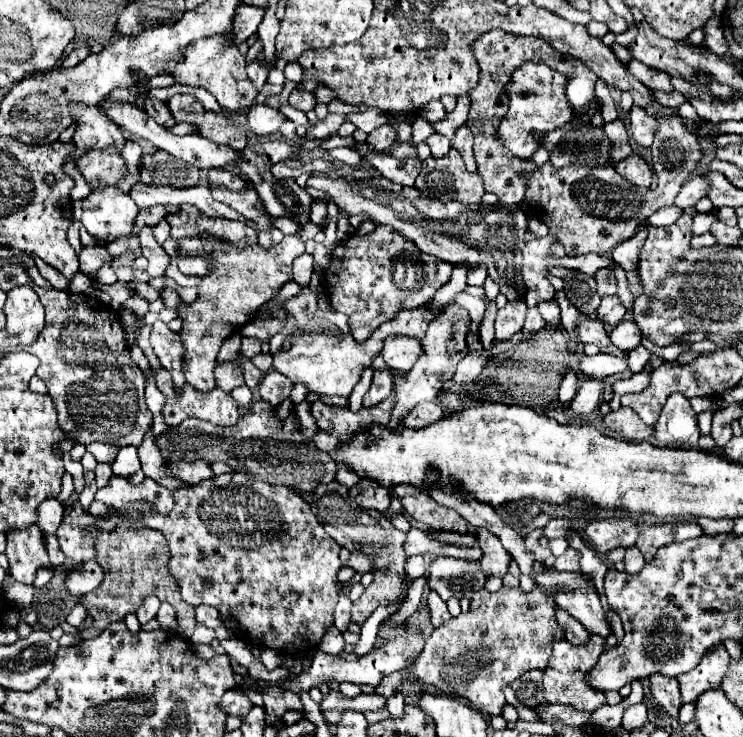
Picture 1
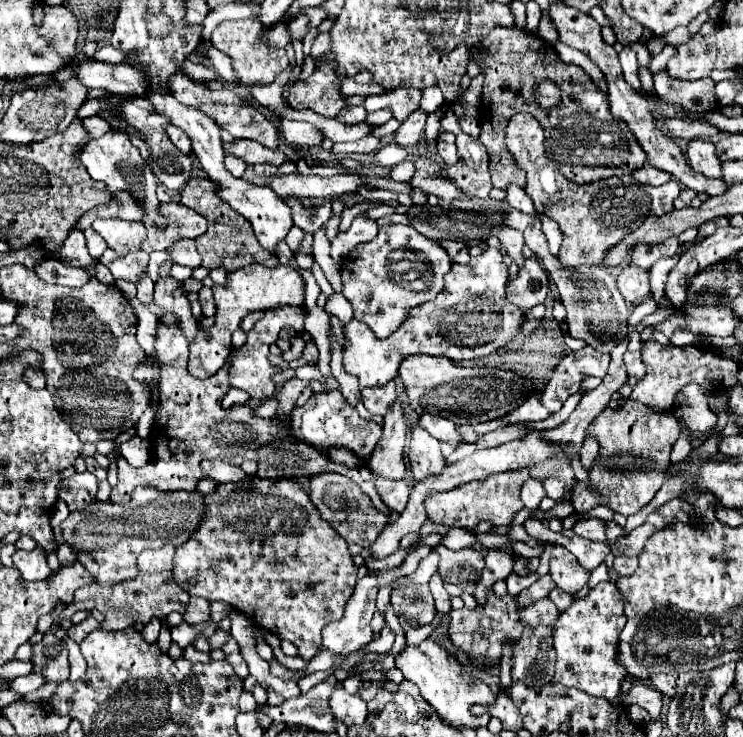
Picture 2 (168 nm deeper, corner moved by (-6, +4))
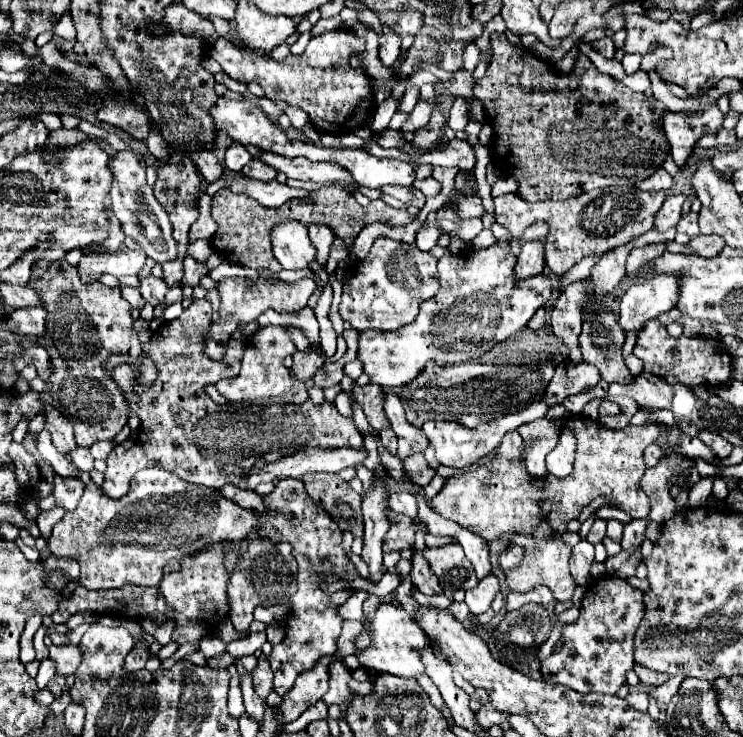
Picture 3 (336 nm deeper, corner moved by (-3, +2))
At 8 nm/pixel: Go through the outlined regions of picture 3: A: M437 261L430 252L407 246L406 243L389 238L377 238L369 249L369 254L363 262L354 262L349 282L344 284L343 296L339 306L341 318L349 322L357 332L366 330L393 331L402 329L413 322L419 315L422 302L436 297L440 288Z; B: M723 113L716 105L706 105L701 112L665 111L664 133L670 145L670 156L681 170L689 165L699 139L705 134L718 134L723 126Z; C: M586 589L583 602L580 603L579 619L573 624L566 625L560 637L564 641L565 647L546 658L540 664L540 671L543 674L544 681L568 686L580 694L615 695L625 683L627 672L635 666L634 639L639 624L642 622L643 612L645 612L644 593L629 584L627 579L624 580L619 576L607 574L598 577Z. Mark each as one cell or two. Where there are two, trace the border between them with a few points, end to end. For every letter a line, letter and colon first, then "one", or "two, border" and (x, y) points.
A: one
B: one
C: one

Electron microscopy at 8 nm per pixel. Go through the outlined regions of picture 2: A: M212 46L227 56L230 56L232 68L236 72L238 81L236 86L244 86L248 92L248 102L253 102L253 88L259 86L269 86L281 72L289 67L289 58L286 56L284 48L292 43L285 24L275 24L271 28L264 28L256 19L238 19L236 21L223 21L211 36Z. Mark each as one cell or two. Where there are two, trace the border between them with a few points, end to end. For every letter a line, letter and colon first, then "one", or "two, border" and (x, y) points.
A: two, border (267, 29), (262, 35), (262, 39), (271, 46), (283, 48)

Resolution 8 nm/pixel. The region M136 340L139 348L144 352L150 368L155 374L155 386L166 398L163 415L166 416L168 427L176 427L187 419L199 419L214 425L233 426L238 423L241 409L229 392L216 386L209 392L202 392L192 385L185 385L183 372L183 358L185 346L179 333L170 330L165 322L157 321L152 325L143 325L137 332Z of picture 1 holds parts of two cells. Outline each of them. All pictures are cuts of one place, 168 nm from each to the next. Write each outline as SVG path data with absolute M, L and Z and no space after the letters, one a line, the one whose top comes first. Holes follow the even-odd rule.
M157 321L152 327L150 343L164 368L169 370L177 390L185 385L183 358L185 346L179 333L170 330L165 322Z
M152 325L141 326L141 329L137 332L136 340L139 348L144 352L144 355L146 355L151 370L153 370L155 374L155 386L162 392L164 398L166 398L166 406L163 408L163 415L166 416L166 424L168 424L168 427L176 427L187 419L208 420L208 423L223 426L233 426L237 424L240 418L241 409L237 406L232 395L229 394L229 392L224 392L223 388L216 386L209 392L202 392L192 387L192 385L188 386L188 384L179 390L175 388L169 370L164 368L157 354L155 354L155 350L152 349L150 343L152 327Z

